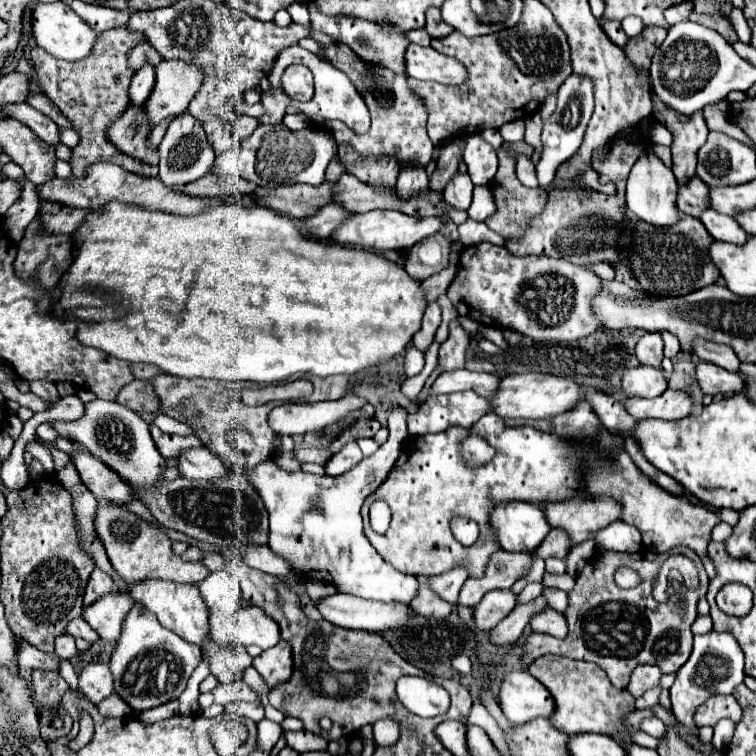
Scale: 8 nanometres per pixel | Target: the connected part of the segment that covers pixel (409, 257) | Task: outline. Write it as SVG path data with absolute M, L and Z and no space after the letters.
M436 232L434 236L428 236L422 242L416 242L412 248L404 250L404 268L410 276L426 280L428 276L448 266L452 244L454 240L450 240L442 232Z

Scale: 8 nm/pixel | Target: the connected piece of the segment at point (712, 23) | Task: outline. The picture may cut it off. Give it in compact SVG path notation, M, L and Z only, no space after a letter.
M692 10L690 20L700 22L700 24L704 24L704 26L708 26L708 28L714 28L714 30L720 32L730 44L738 42L738 36L736 36L736 32L734 32L734 28L732 28L732 22L730 22L726 16L722 16L722 14L698 14L696 10Z

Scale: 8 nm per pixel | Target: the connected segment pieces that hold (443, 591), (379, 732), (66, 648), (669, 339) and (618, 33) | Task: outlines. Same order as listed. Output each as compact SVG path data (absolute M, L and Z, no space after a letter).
M456 566L456 568L452 568L446 574L430 576L428 578L428 588L434 594L438 594L442 600L446 600L450 604L456 604L458 592L460 592L460 588L462 588L464 582L466 582L466 570L460 568L460 566Z
M383 718L375 722L372 727L376 746L392 746L399 739L400 727L393 719Z
M62 634L56 638L56 654L64 660L72 660L78 656L78 650L76 650L76 642L70 634Z
M662 332L662 338L664 338L664 356L674 358L680 352L678 338L674 334L670 334L670 332Z
M604 22L604 24L602 24L602 28L604 28L604 32L608 34L608 38L610 38L614 44L618 44L620 48L624 48L624 46L626 46L626 42L630 40L630 38L624 34L624 30L622 30L620 22Z

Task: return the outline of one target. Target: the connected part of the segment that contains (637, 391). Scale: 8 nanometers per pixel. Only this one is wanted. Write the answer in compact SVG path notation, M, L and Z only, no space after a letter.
M636 366L624 372L622 388L628 398L654 398L668 388L666 374L654 366Z

